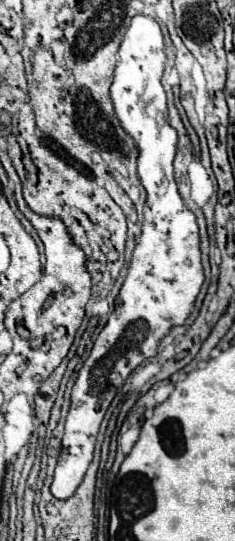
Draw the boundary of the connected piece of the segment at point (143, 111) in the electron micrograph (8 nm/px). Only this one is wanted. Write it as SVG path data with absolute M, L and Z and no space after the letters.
M133 16L119 52L115 78L109 88L115 114L121 128L137 146L137 176L147 192L143 206L143 232L133 250L127 278L115 300L109 322L95 340L71 392L71 408L65 420L63 448L57 460L51 492L59 500L67 500L81 484L93 458L101 420L121 390L127 376L143 360L155 356L157 344L173 328L187 320L195 298L205 282L199 250L199 228L195 214L185 206L173 178L173 158L177 152L177 130L169 124L167 96L161 86L165 66L165 42L161 26L149 16Z

